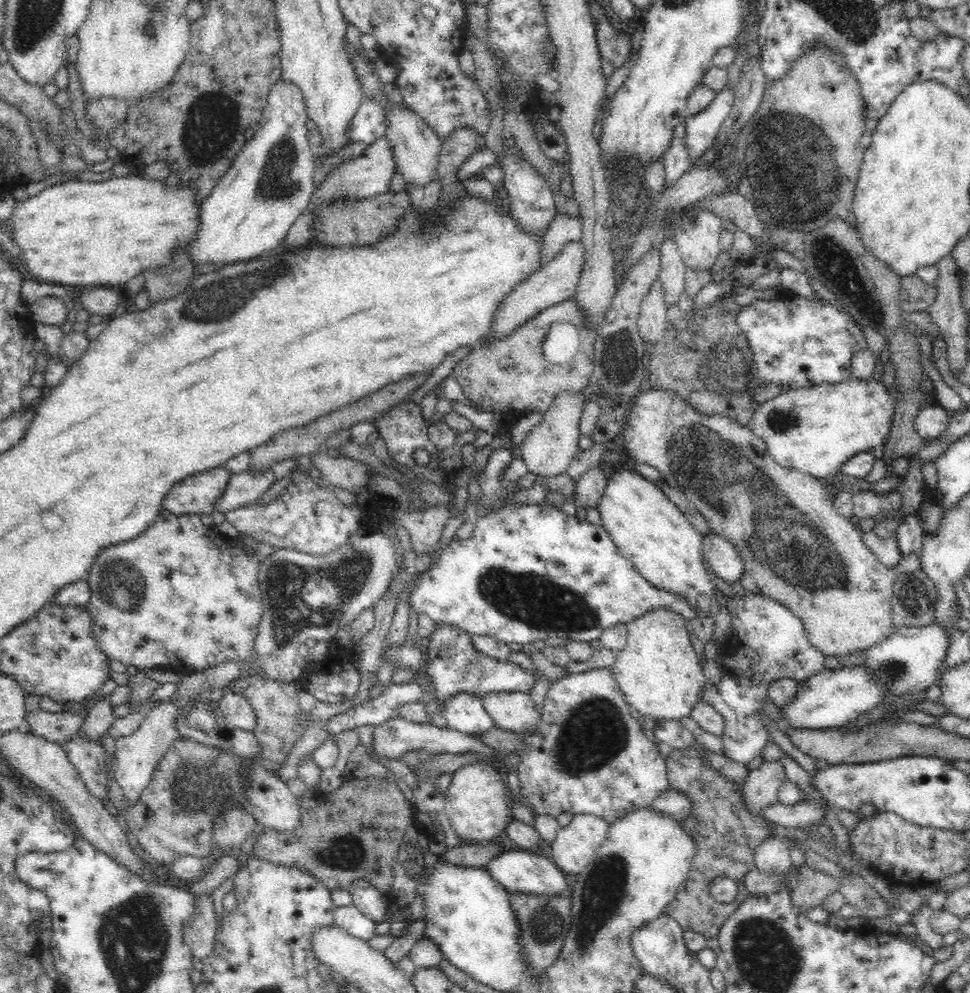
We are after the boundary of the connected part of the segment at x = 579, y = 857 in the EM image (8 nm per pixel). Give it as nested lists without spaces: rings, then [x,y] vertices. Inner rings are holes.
[[[576,814],[551,845],[552,860],[567,876],[580,874],[608,834],[608,823],[591,814]]]

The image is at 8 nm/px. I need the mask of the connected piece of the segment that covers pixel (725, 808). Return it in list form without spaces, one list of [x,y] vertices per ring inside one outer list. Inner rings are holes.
[[[696,741],[691,747],[680,750],[670,749],[664,752],[663,759],[670,789],[682,791],[692,799],[692,814],[682,820],[682,827],[690,831],[690,835],[696,843],[696,856],[694,856],[689,877],[682,883],[680,892],[676,893],[675,897],[663,908],[663,913],[680,924],[683,931],[691,930],[710,939],[718,936],[721,924],[732,914],[733,910],[742,904],[746,897],[750,896],[743,876],[755,866],[753,854],[757,846],[760,846],[774,832],[767,825],[764,816],[754,816],[747,811],[741,799],[741,784],[718,773],[718,770],[706,761],[706,757],[704,757],[706,750],[706,747],[700,746]],[[718,876],[731,878],[737,884],[737,895],[731,903],[718,903],[708,892],[708,884]]]

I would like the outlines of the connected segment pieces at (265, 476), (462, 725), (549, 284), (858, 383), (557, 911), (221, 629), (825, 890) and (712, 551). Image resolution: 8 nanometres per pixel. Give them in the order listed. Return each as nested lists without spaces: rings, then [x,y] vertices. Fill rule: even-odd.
[[[296,459],[274,464],[268,471],[252,475],[246,470],[238,475],[232,475],[224,494],[216,500],[211,512],[226,513],[242,506],[250,506],[260,498],[272,484],[296,468]]]
[[[456,693],[443,700],[440,714],[447,720],[447,728],[466,735],[484,734],[495,725],[483,707],[482,699],[468,693]]]
[[[582,241],[568,242],[554,260],[543,265],[538,272],[534,272],[528,280],[524,280],[522,284],[514,286],[514,292],[510,296],[506,296],[506,300],[500,306],[500,312],[494,320],[494,328],[490,330],[490,334],[482,340],[487,341],[492,337],[501,337],[511,330],[532,318],[535,314],[542,312],[549,306],[558,304],[563,300],[570,299],[576,294],[576,286],[580,282],[582,270],[587,260],[587,251]]]
[[[856,380],[840,384],[820,384],[800,388],[762,403],[746,426],[761,438],[774,463],[786,469],[816,478],[835,475],[848,458],[862,451],[884,446],[888,438],[893,408],[897,401],[897,386],[889,393],[881,380]]]
[[[511,894],[510,903],[516,911],[523,942],[523,950],[530,967],[535,974],[542,974],[558,961],[565,940],[572,926],[572,903],[570,898],[546,898],[545,896],[530,896],[529,894]]]
[[[165,510],[159,513],[158,518],[142,534],[138,534],[138,537],[108,545],[99,550],[89,568],[86,579],[88,589],[90,589],[90,600],[85,607],[91,620],[90,634],[95,638],[97,647],[107,658],[118,660],[126,667],[135,666],[140,671],[153,666],[168,667],[174,670],[195,668],[196,671],[203,671],[210,666],[224,664],[230,660],[237,662],[237,664],[245,664],[250,677],[262,675],[262,665],[258,663],[258,655],[256,655],[256,647],[254,647],[254,638],[257,636],[263,613],[263,603],[257,579],[257,566],[260,558],[252,552],[246,551],[235,540],[228,540],[222,536],[214,527],[204,527],[198,514],[176,515]]]
[[[804,864],[799,871],[798,886],[792,892],[792,901],[798,909],[808,911],[821,904],[833,892],[839,891],[843,877],[812,869]]]
[[[708,532],[701,536],[701,551],[712,572],[728,584],[736,582],[745,570],[734,545],[722,536]]]

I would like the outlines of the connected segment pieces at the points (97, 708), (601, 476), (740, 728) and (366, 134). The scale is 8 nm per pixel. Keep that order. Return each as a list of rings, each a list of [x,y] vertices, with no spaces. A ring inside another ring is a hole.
[[[102,695],[90,704],[87,717],[81,726],[85,731],[85,738],[100,741],[99,737],[106,734],[116,720],[114,708],[108,695]]]
[[[596,465],[584,472],[577,478],[576,493],[572,496],[576,497],[576,506],[587,509],[598,505],[606,491],[608,482],[608,476],[602,466]]]
[[[744,592],[742,596],[726,597],[726,610],[730,614],[730,626],[732,630],[732,640],[738,646],[736,654],[724,654],[718,666],[720,668],[721,679],[716,683],[705,682],[701,690],[701,700],[709,704],[724,719],[725,734],[722,738],[724,754],[734,760],[734,762],[747,763],[753,758],[760,756],[766,745],[772,742],[770,730],[764,725],[762,713],[764,706],[768,702],[768,686],[776,678],[792,678],[799,683],[808,680],[810,676],[822,672],[826,669],[826,658],[809,641],[807,630],[802,621],[794,611],[789,610],[780,602],[776,602],[762,594],[754,592]]]
[[[363,98],[358,112],[352,116],[350,125],[345,128],[347,142],[360,142],[372,144],[377,138],[383,136],[386,130],[386,115],[384,109],[375,100]]]

